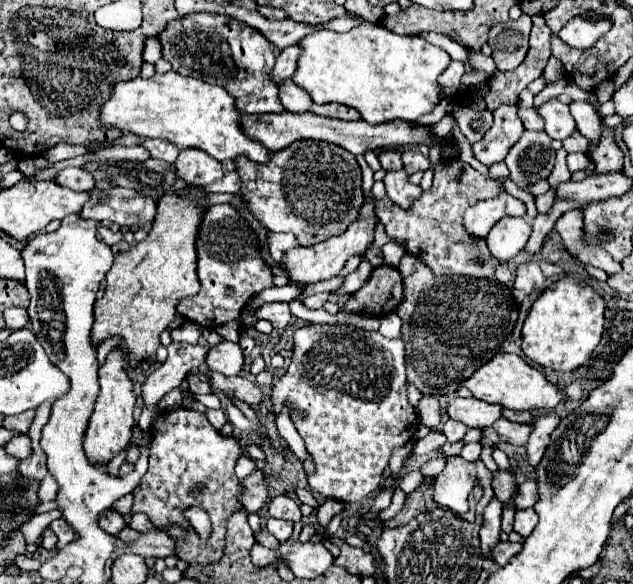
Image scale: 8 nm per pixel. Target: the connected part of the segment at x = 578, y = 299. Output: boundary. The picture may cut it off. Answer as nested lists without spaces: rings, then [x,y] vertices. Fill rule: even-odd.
[[[571,278],[553,282],[531,306],[523,324],[523,352],[529,360],[559,372],[583,366],[601,340],[605,328],[605,302],[591,286],[581,286]]]

